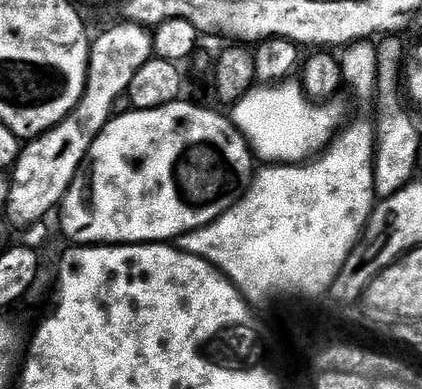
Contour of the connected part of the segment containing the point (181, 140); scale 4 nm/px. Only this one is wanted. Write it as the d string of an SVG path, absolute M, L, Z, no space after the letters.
M177 100L166 104L162 108L154 108L153 110L131 109L124 115L114 116L102 128L102 132L96 137L92 147L88 149L88 155L85 156L80 171L76 173L76 178L70 184L63 202L58 207L60 230L72 241L69 243L76 246L99 246L101 244L118 246L121 244L147 244L149 242L168 244L175 239L181 238L184 234L189 234L191 230L197 230L211 222L217 222L245 194L254 177L252 147L240 135L240 129L235 126L231 117L224 115L223 118L219 114L219 112L221 113L219 109L216 109L217 111L207 110L204 106L195 106L192 102L184 101Z

